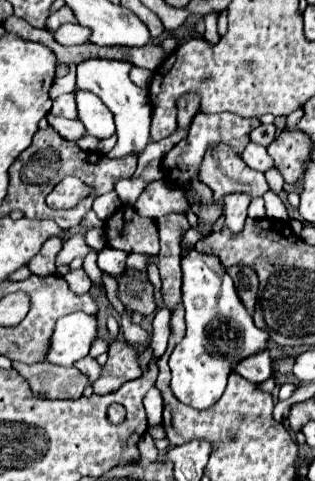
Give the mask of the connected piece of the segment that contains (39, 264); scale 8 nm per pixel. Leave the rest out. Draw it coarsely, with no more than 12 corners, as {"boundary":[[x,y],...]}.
{"boundary":[[49,237],[29,261],[31,273],[55,273],[55,255],[63,247],[61,237]]}

